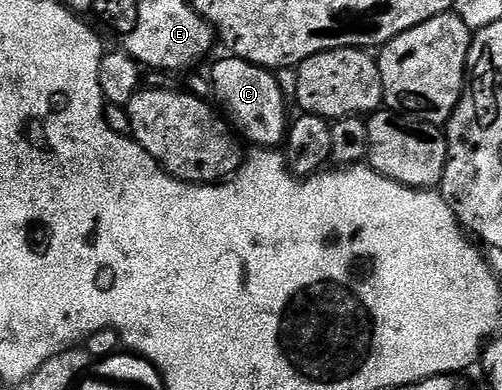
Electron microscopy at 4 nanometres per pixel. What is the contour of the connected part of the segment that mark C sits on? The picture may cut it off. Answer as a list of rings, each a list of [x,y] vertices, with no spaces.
[[[225,56],[217,61],[209,79],[212,97],[224,117],[230,122],[234,131],[244,140],[253,143],[254,147],[278,147],[283,141],[289,125],[285,112],[285,96],[276,75],[266,68],[255,66],[245,59]]]

